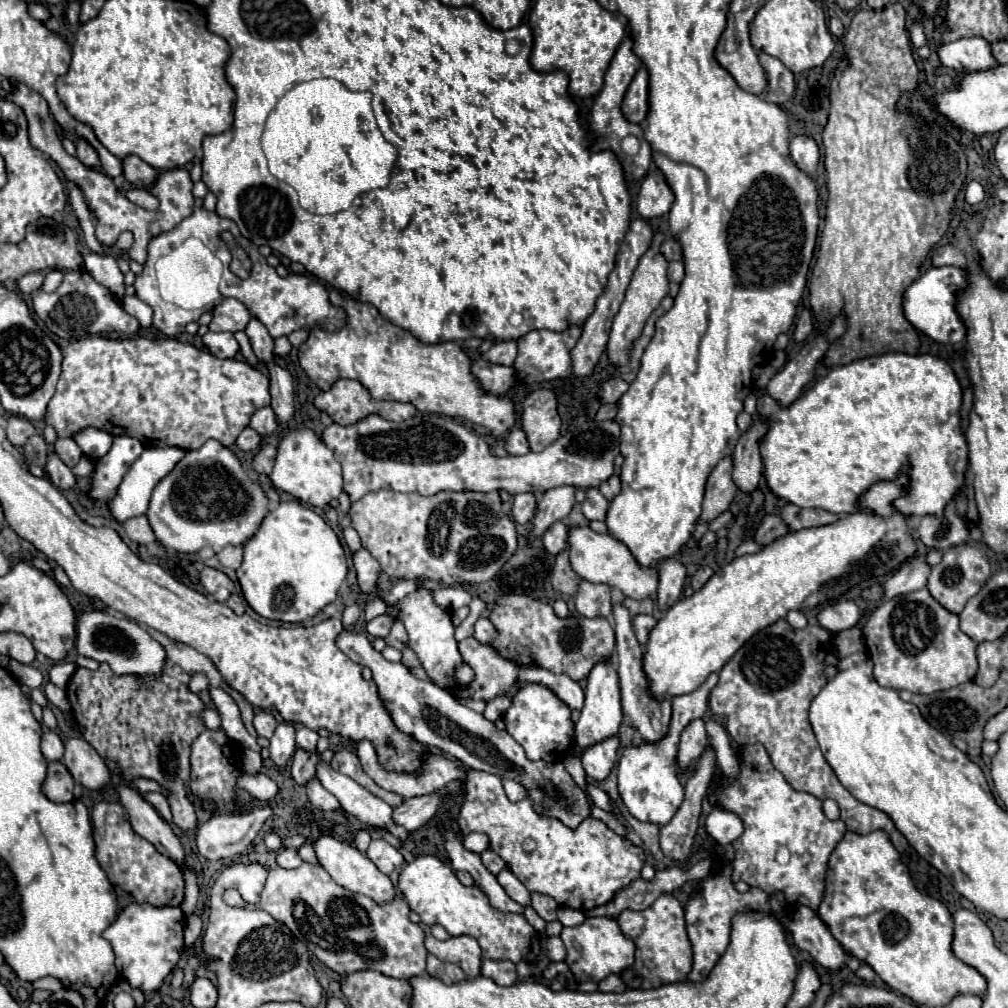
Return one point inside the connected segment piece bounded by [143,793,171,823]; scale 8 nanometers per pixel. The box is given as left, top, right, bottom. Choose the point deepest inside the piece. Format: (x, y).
(157, 800)

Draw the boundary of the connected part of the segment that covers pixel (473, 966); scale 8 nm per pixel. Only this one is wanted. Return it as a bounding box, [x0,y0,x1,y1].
[425,935,481,979]

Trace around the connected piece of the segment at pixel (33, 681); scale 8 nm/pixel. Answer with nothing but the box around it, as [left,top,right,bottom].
[11,661,43,689]

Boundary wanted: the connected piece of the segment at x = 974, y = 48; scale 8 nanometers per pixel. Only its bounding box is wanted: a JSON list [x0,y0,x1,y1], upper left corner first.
[939,37,999,73]

